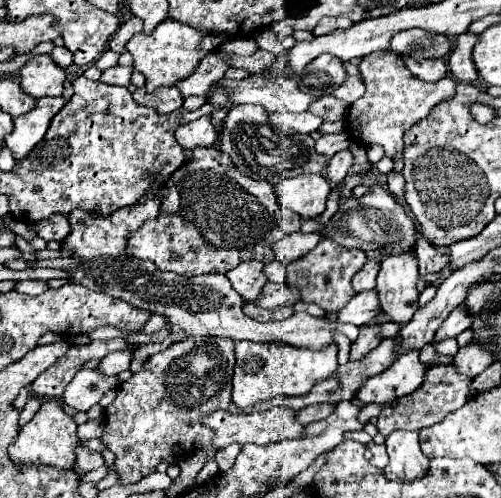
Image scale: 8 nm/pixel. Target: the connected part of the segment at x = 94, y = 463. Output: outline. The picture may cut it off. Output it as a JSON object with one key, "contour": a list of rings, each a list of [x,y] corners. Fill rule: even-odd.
{"contour":[[[77,448],[75,454],[77,454],[75,464],[77,464],[77,468],[81,472],[91,472],[91,470],[97,470],[97,468],[101,468],[105,464],[105,460],[103,460],[103,456],[99,452],[91,452],[87,448]]]}

